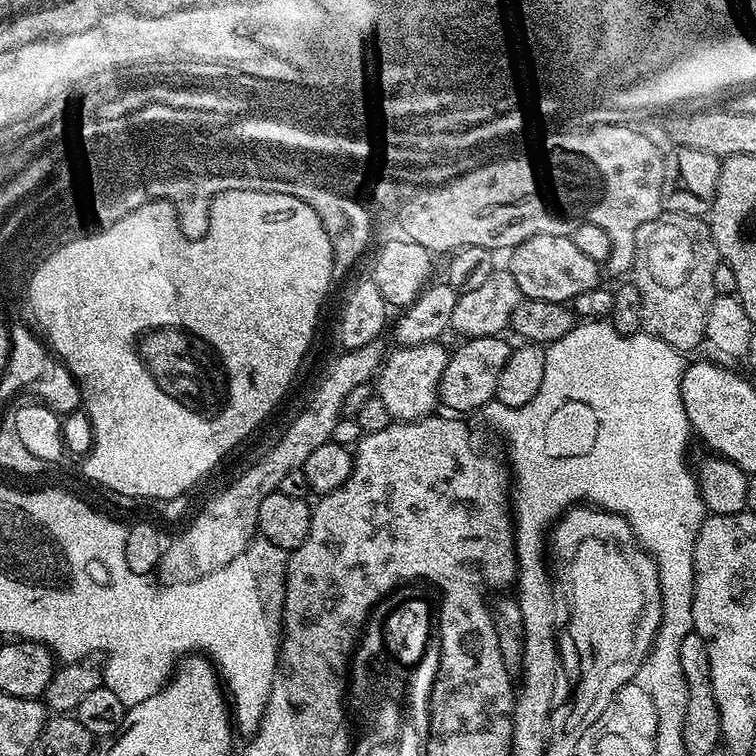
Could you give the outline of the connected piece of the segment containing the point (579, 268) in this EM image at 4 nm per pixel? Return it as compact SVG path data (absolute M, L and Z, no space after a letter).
M571 235L535 236L511 249L510 255L506 268L512 273L514 282L518 282L521 297L568 304L576 295L601 287L601 265L596 264L594 258L582 254L582 250L574 246Z

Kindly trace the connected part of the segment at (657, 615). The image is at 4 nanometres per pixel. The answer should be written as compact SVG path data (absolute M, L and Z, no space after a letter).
M573 506L568 509L567 512L564 513L563 516L560 517L559 520L556 521L554 527L550 532L550 556L556 559L556 576L555 579L558 581L560 579L560 584L564 587L564 592L568 595L568 640L572 643L572 652L576 655L576 665L574 665L574 671L577 674L578 680L578 688L571 690L570 692L570 703L567 705L566 710L568 713L564 716L564 730L562 730L564 736L569 736L570 738L574 738L578 740L579 735L581 733L581 729L584 728L585 725L588 725L588 721L592 721L593 717L599 716L601 708L604 708L604 705L608 703L609 693L612 693L612 689L620 687L620 684L623 684L625 679L628 679L628 676L632 674L632 672L636 671L636 669L644 668L648 653L652 650L652 644L656 641L656 635L658 634L658 630L660 629L660 623L662 622L662 594L660 593L660 579L658 578L658 570L656 569L656 564L652 561L652 557L648 555L647 552L644 551L643 548L640 547L640 541L637 540L635 532L632 531L632 527L630 527L626 521L624 521L623 516L619 516L618 514L614 514L613 512L607 512L605 508L597 508L595 506Z

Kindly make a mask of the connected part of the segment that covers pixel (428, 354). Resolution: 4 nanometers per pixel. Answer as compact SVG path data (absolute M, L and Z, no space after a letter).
M433 342L420 345L396 346L387 353L386 359L380 365L379 373L374 381L375 395L386 405L386 410L390 410L393 421L403 422L406 420L423 420L426 416L431 416L437 411L440 404L440 383L442 374L448 365L450 355L449 349L444 349L443 343Z

